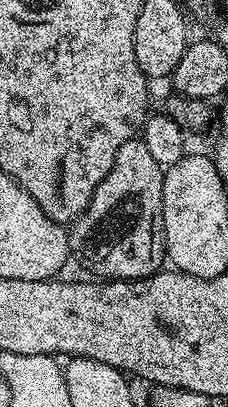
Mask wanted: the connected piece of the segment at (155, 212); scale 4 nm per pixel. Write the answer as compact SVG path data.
M136 138L125 142L125 146L121 146L121 150L117 150L117 158L113 162L113 170L109 170L109 174L105 174L105 178L97 186L97 190L93 194L93 198L89 202L89 206L84 210L76 220L70 225L69 239L71 241L72 253L77 257L80 256L93 271L94 275L107 280L144 280L147 276L154 276L160 271L165 264L165 245L163 243L163 173L165 168L158 164L156 159L149 154L148 147L141 138Z

